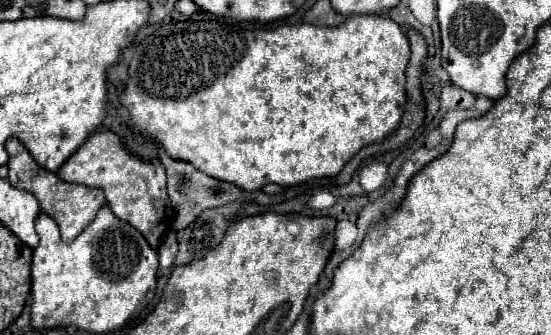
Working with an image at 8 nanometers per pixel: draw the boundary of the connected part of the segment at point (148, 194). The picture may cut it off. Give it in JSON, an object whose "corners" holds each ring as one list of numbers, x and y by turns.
{"corners":[[99,129,87,137,87,141,63,163,57,171,63,181,83,183,89,187,99,187,105,191,107,205,111,211,133,225,151,247,157,247,161,237,173,225,173,207,167,195,167,177,159,161,139,161,121,143,121,139,109,129]]}

